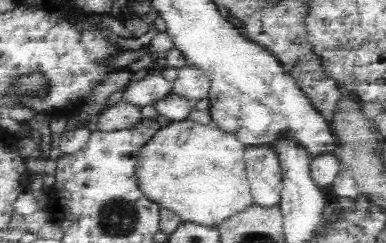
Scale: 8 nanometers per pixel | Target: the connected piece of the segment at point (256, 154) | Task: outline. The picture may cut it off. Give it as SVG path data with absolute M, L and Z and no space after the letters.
M246 146L244 163L254 204L279 205L280 192L284 184L278 154L271 146Z

